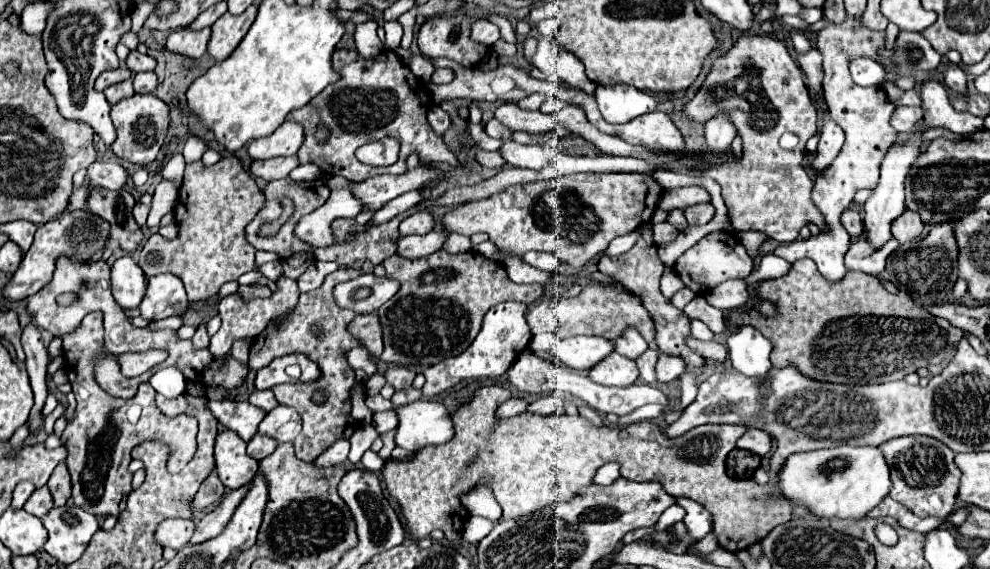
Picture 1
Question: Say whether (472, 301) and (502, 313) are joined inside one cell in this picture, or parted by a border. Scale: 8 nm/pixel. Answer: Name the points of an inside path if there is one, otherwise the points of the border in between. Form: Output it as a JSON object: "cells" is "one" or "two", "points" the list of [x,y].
{"cells":"two","points":[[428,367],[439,364],[439,362],[447,358],[459,356],[459,354],[467,350],[480,332],[483,316],[493,306],[506,301],[531,302]]}

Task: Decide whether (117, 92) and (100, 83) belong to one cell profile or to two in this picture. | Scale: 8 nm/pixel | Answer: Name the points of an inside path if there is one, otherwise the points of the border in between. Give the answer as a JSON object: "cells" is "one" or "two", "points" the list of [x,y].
{"cells":"two","points":[[103,91],[105,90],[105,88],[108,88],[113,84],[118,84],[124,82],[125,80],[132,79]]}

